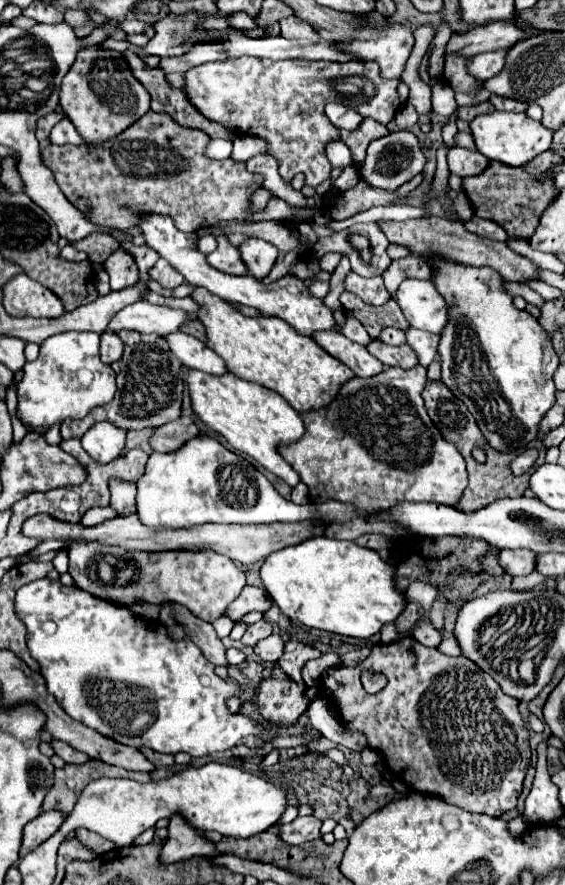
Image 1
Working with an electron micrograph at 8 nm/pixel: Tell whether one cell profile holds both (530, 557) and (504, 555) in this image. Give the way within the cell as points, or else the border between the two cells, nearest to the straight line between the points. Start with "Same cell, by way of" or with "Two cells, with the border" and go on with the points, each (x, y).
Same cell, by way of (518, 563)

